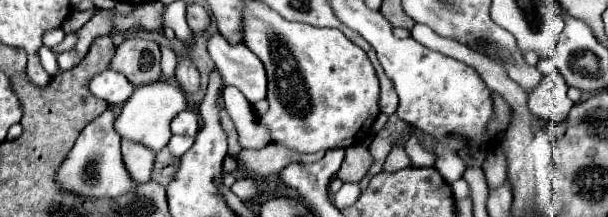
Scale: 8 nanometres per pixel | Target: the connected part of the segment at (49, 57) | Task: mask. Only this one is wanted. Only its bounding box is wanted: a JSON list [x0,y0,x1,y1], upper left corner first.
[38,46,60,77]

